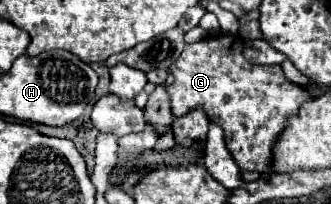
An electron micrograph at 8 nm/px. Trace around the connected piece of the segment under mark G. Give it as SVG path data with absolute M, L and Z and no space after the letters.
M220 34L220 36L204 38L196 44L186 44L180 58L170 66L170 72L174 74L174 82L168 86L168 94L172 100L172 104L170 104L172 114L182 116L188 110L194 110L198 106L204 108L208 118L222 126L226 148L230 150L236 164L242 170L258 170L262 174L270 172L268 164L272 160L272 156L270 156L272 144L274 144L274 138L284 128L284 120L292 114L296 114L300 104L310 98L302 86L286 80L286 76L278 64L258 66L258 64L246 62L246 58L242 56L242 38L236 34L234 36L232 34Z

